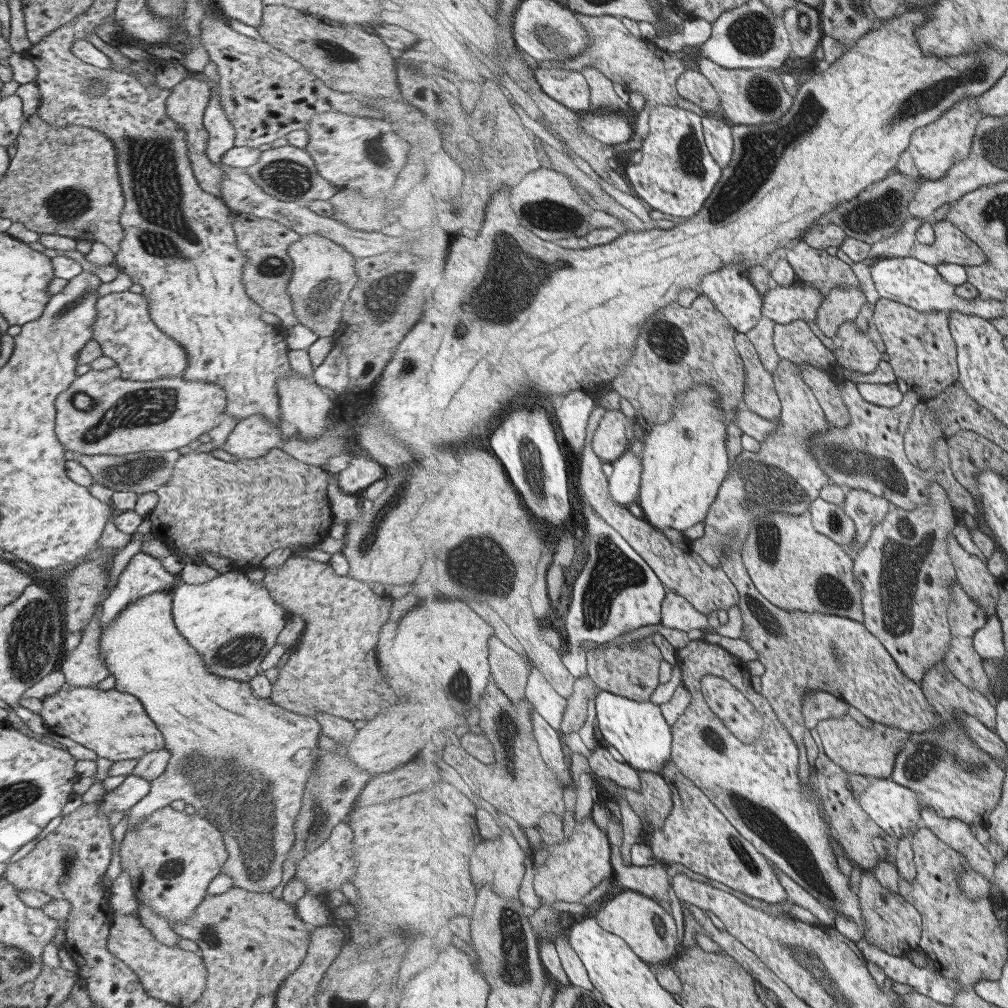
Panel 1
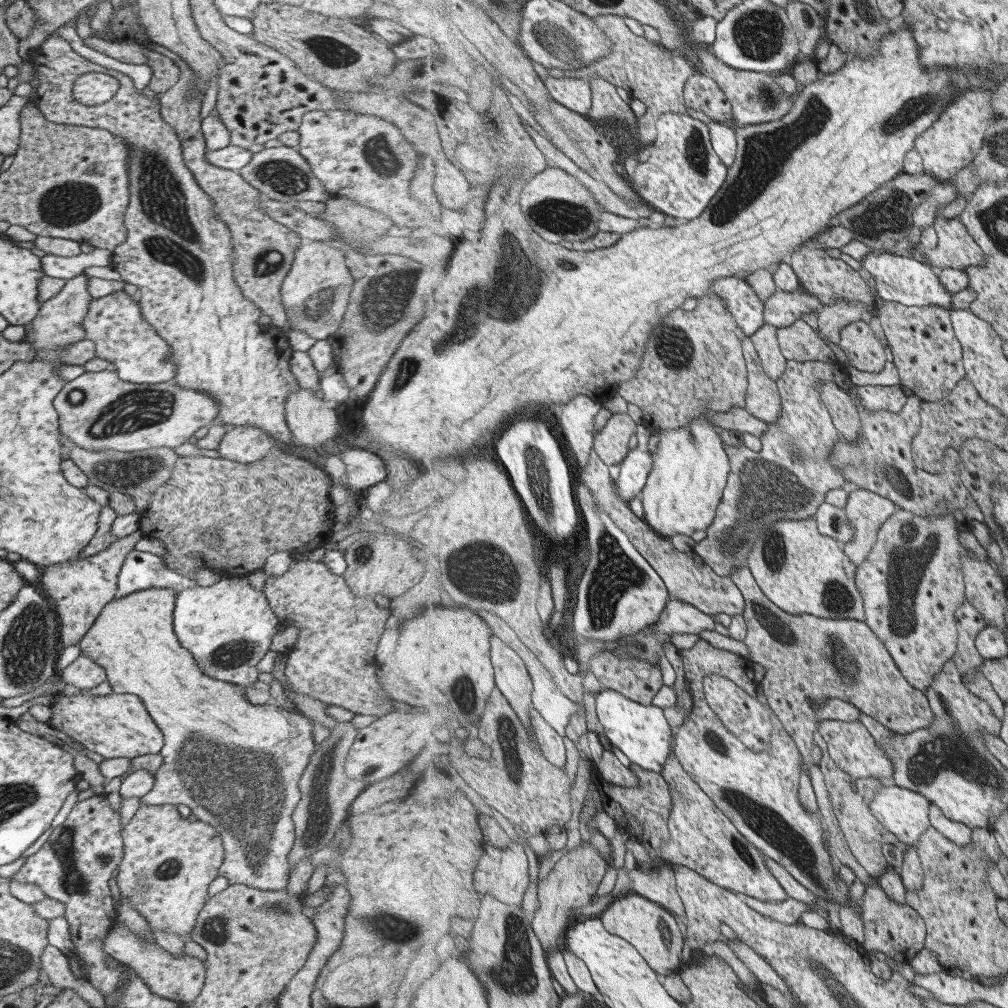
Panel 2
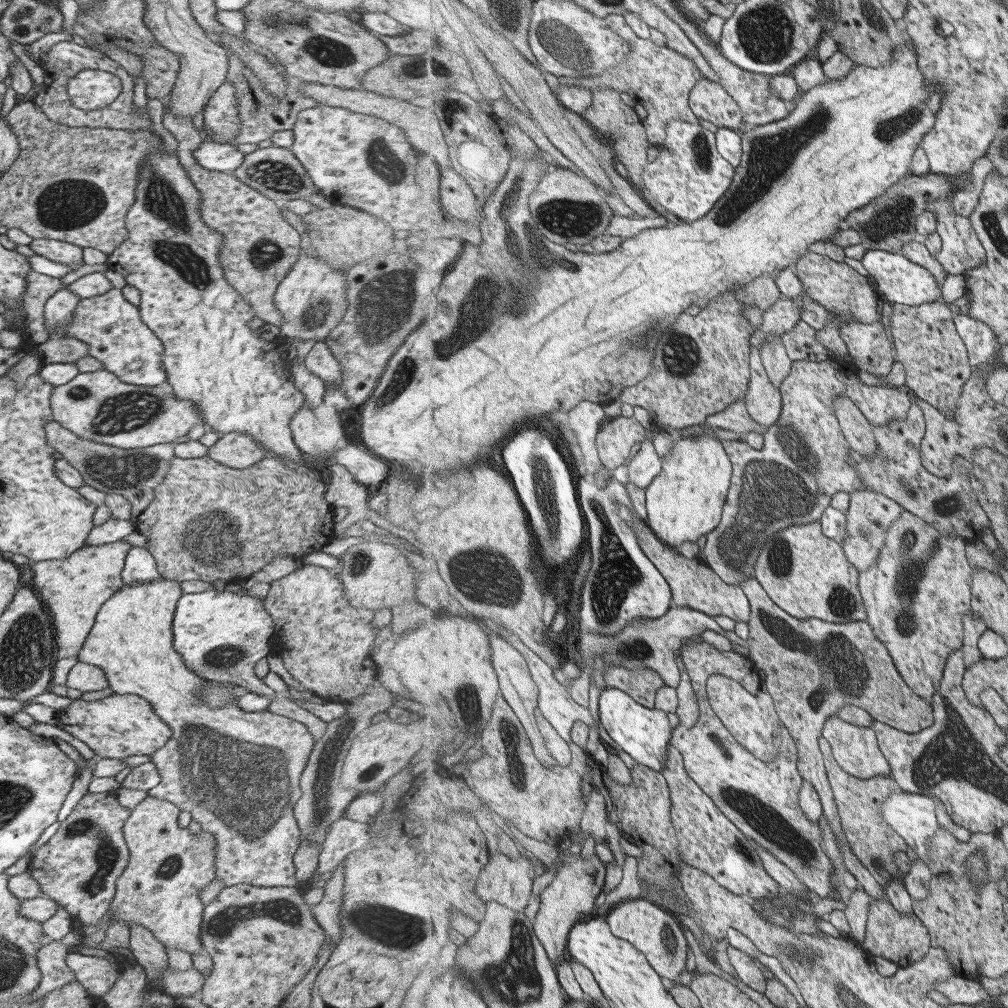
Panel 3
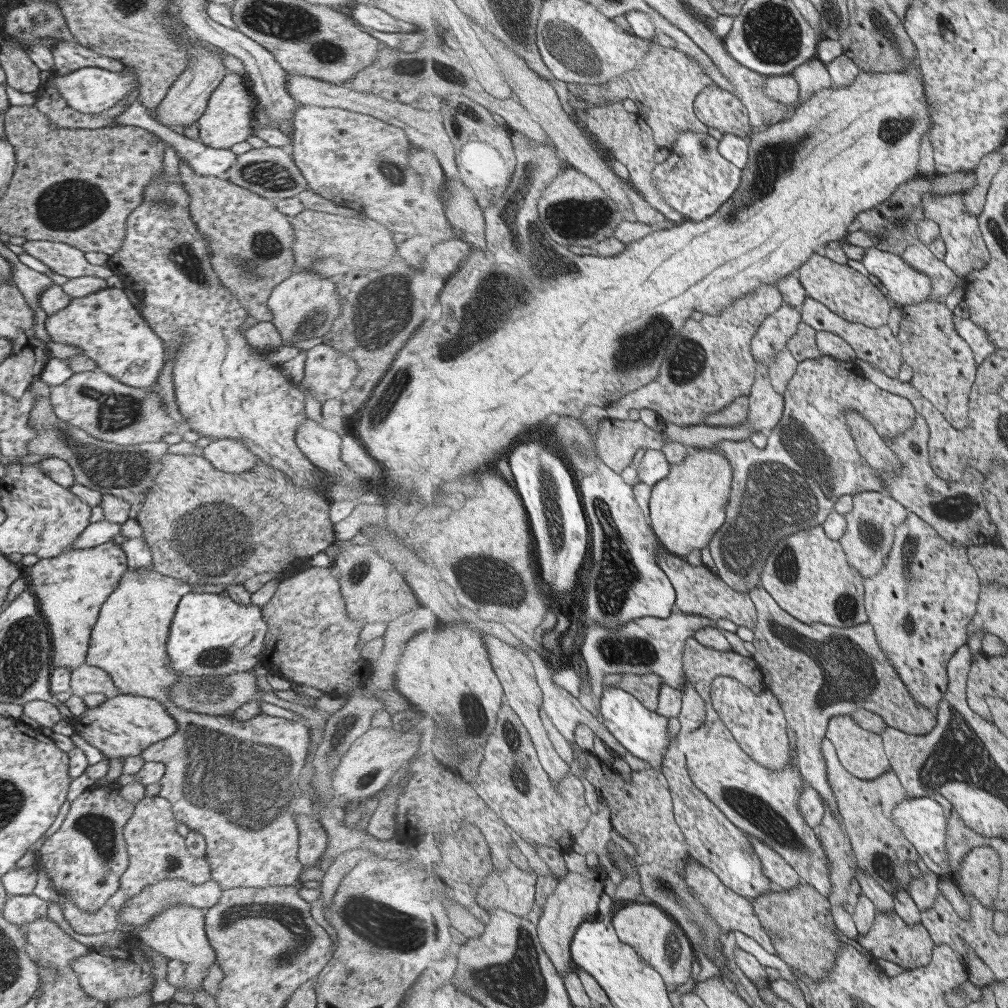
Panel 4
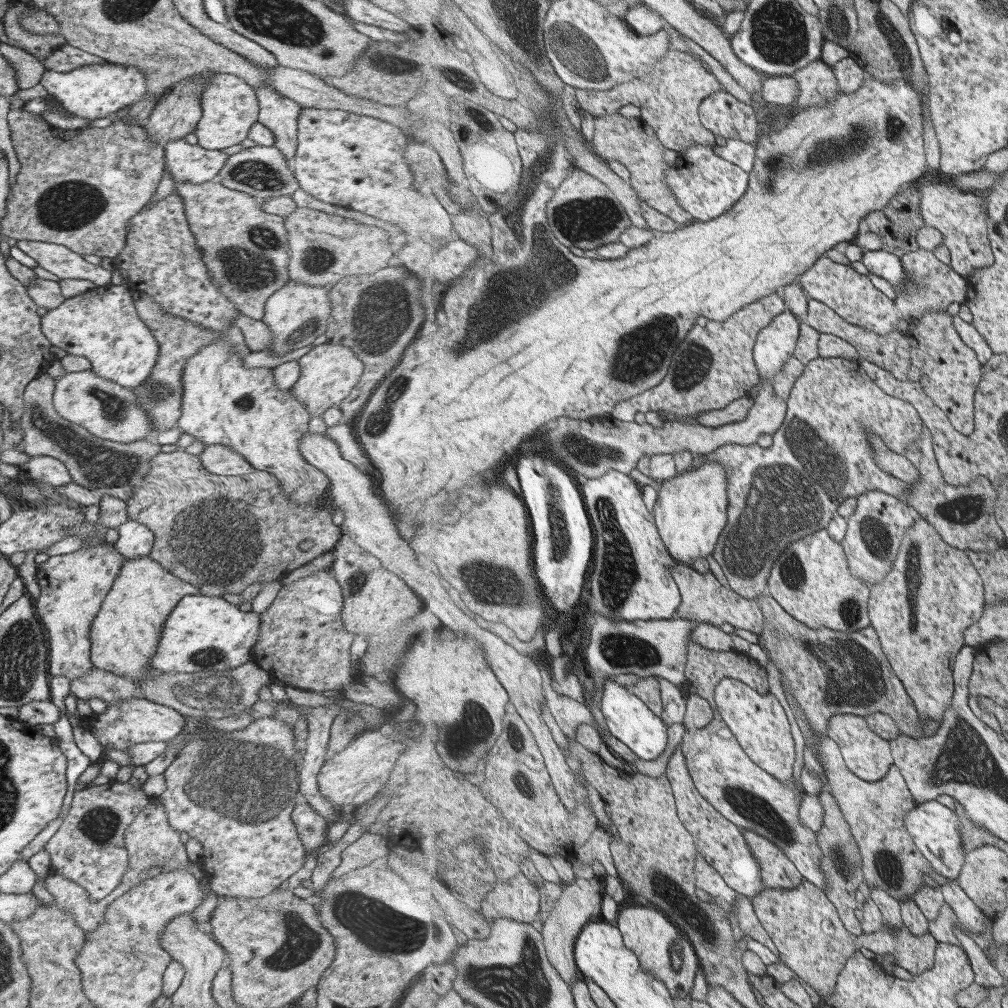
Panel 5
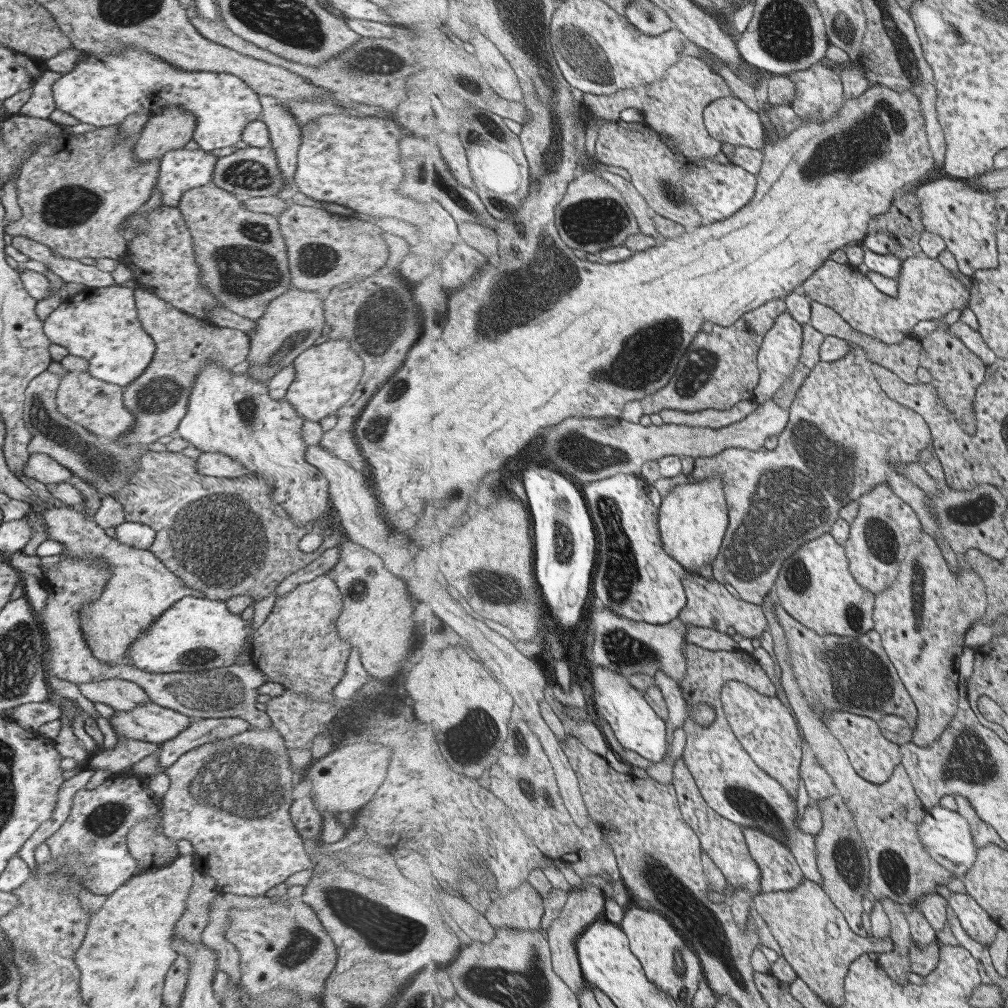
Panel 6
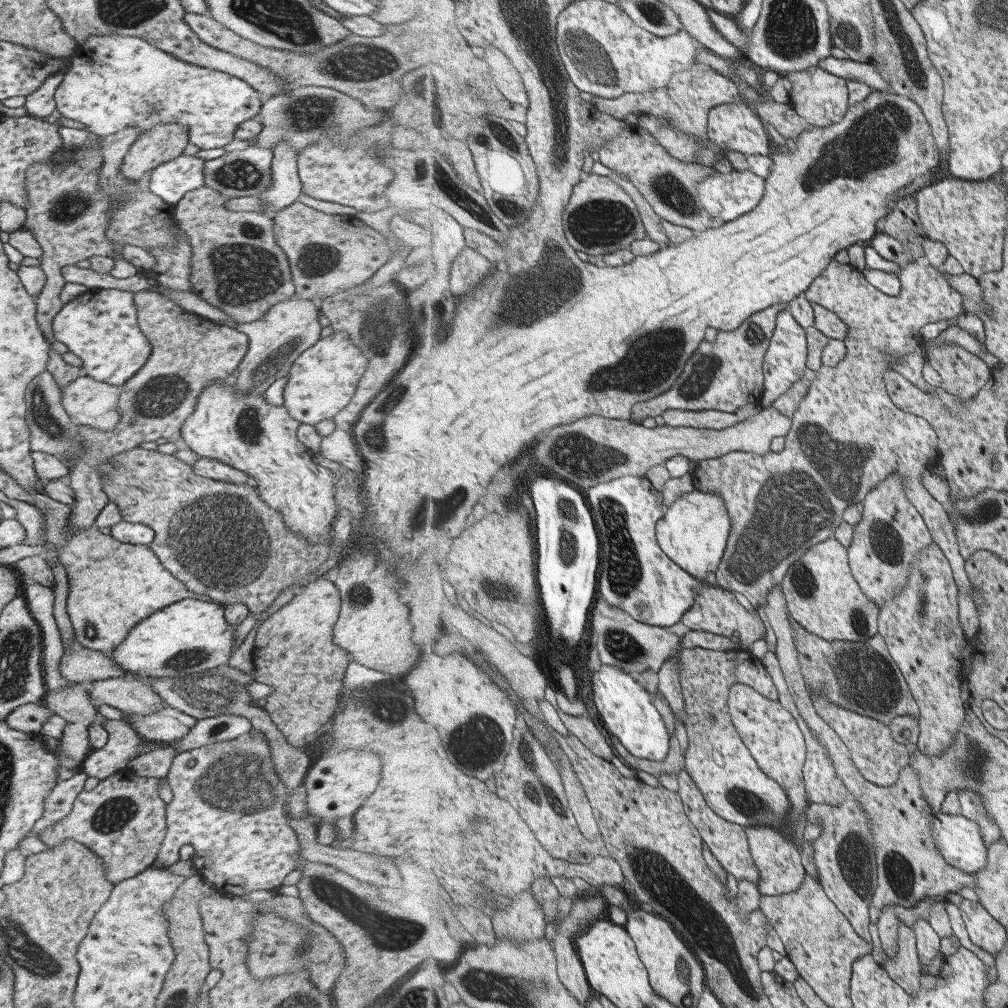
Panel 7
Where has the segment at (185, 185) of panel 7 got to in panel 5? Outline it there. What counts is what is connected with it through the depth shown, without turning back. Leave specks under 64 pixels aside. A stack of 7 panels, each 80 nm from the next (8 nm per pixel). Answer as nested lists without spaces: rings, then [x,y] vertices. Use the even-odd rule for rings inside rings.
[[[183,138],[170,140],[164,147],[165,170],[173,179],[173,192],[179,183],[201,184],[215,181],[227,155],[189,145]]]

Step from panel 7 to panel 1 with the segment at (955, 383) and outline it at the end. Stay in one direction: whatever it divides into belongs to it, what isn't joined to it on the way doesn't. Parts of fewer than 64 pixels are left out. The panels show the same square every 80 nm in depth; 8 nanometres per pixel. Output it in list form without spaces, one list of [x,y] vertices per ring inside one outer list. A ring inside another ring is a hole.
[[[881,297],[875,304],[873,323],[885,342],[885,354],[896,375],[923,400],[939,396],[958,381],[958,346],[950,329],[949,314],[917,312],[911,306]]]

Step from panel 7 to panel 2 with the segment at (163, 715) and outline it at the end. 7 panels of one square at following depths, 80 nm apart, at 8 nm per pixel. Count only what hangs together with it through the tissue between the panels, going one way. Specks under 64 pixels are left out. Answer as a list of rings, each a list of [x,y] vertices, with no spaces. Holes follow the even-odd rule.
[[[84,690],[77,695],[55,693],[51,697],[47,724],[70,736],[81,746],[99,754],[104,759],[132,758],[155,755],[164,743],[161,729],[153,723],[145,712],[141,699],[134,694],[111,693],[94,696]]]

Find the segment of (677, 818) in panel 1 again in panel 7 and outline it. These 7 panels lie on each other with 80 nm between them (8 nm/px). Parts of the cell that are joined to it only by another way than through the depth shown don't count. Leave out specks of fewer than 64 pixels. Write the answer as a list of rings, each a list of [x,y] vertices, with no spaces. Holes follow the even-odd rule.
[[[686,769],[682,770],[678,775],[678,793],[684,802],[685,812],[688,814],[688,817],[696,824],[696,827],[704,837],[704,842],[709,846],[711,852],[714,853],[716,859],[722,862],[727,872],[735,876],[737,880],[748,880],[754,883],[755,886],[758,886],[760,868],[756,865],[756,861],[753,858],[746,827],[721,818],[708,805],[704,794],[701,793],[701,790]]]

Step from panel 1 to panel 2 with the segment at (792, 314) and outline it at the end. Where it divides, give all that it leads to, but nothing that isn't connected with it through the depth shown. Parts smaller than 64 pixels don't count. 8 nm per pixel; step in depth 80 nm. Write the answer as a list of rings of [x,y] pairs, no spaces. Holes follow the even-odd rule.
[[[778,289],[764,304],[764,322],[778,329],[795,324],[803,314],[815,314],[822,307],[822,302],[804,289],[797,292]]]

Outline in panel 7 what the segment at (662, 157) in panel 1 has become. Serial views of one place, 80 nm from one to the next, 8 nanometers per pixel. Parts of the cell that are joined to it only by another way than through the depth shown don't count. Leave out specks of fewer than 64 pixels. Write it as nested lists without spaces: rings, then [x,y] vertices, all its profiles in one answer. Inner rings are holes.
[[[732,170],[729,174],[717,172],[716,174],[709,175],[705,181],[701,181],[697,185],[695,198],[705,210],[710,212],[710,216],[713,216],[719,222],[723,220],[729,222],[759,207],[759,203],[765,197],[765,187],[767,187],[765,178],[757,176],[757,174],[751,171],[737,172]]]

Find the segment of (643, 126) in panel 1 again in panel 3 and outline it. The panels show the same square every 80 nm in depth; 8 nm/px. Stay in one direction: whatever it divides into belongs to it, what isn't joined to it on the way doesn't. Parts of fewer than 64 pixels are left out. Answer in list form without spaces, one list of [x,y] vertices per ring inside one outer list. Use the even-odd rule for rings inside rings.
[[[610,14],[608,23],[618,36],[626,38],[631,43],[633,50],[628,54],[628,58],[621,61],[618,66],[608,68],[602,75],[580,76],[579,78],[575,78],[573,74],[563,76],[563,78],[559,78],[561,84],[577,84],[577,86],[584,86],[592,92],[595,88],[612,88],[617,92],[633,95],[647,110],[647,117],[643,120],[644,127],[648,130],[649,140],[655,146],[666,140],[666,125],[671,120],[699,124],[698,116],[690,107],[690,96],[691,91],[705,76],[699,70],[696,62],[667,45],[660,47],[650,39],[637,36],[623,15]]]

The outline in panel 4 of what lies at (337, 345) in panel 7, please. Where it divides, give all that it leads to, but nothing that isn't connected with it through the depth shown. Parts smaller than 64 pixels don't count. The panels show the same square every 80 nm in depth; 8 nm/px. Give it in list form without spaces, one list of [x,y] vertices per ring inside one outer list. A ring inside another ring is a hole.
[[[325,341],[306,352],[303,376],[300,384],[322,405],[330,398],[339,399],[348,390],[357,376],[357,365]]]

